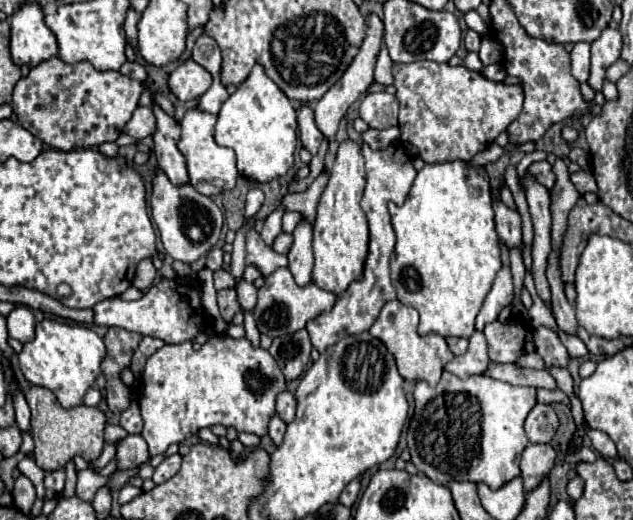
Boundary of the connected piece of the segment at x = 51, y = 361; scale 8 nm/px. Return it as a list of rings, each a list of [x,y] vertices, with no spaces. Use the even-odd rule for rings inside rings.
[[[43,320],[37,324],[35,340],[23,346],[23,352],[19,354],[19,366],[31,384],[49,388],[63,408],[73,408],[83,402],[85,392],[97,380],[101,372],[99,364],[105,354],[107,350],[103,338],[97,336],[91,328],[69,326],[57,320]]]

